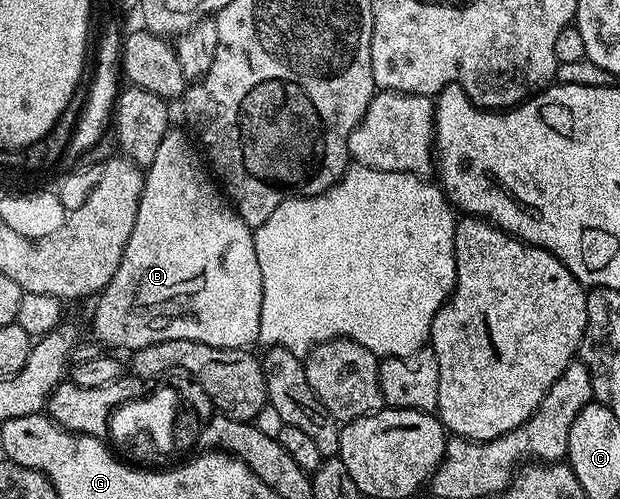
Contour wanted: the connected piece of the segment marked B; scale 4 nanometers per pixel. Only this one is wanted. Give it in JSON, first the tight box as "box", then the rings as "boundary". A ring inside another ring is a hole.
{"box":[92,126,262,350],"boundary":[[[172,126],[162,138],[152,164],[146,168],[134,230],[116,276],[99,293],[92,328],[97,338],[112,348],[135,350],[167,340],[193,340],[215,348],[248,348],[259,341],[262,270],[258,270],[253,229],[226,199],[189,136]]]}

